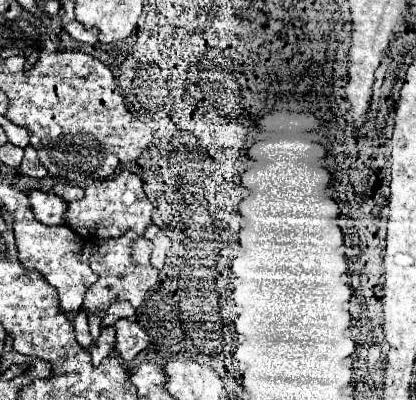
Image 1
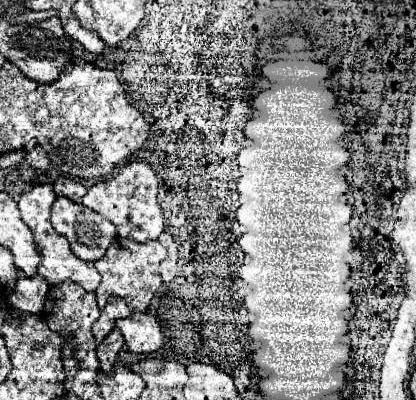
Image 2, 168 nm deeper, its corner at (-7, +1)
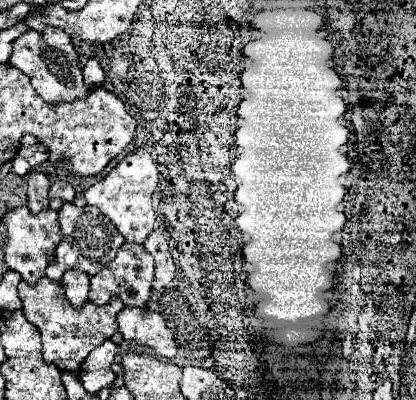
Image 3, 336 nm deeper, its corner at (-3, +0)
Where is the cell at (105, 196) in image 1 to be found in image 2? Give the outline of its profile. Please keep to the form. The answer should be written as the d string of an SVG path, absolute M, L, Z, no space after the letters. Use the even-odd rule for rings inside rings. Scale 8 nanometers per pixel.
M134 161L122 167L118 175L114 175L112 179L92 185L82 203L92 211L100 213L104 219L112 221L116 225L118 237L128 237L132 241L150 241L158 239L158 235L164 231L164 217L156 193L158 193L158 177L154 175L152 167Z

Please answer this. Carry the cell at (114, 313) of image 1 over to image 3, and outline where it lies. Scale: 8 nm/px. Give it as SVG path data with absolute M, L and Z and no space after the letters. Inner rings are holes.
M40 278L36 286L30 286L28 282L20 280L18 294L26 320L34 324L42 334L44 360L66 372L78 372L88 352L100 346L116 332L116 316L120 308L124 308L120 298L110 298L106 306L96 306L88 300L84 306L72 308L72 304L64 296L64 286L60 286L60 280L54 282L48 278Z

